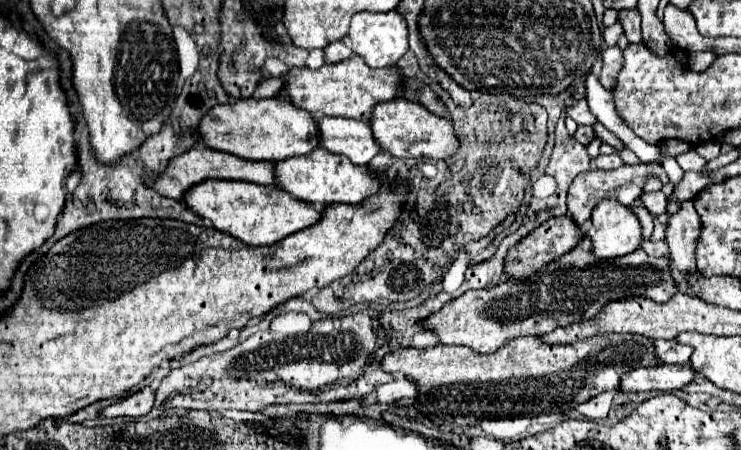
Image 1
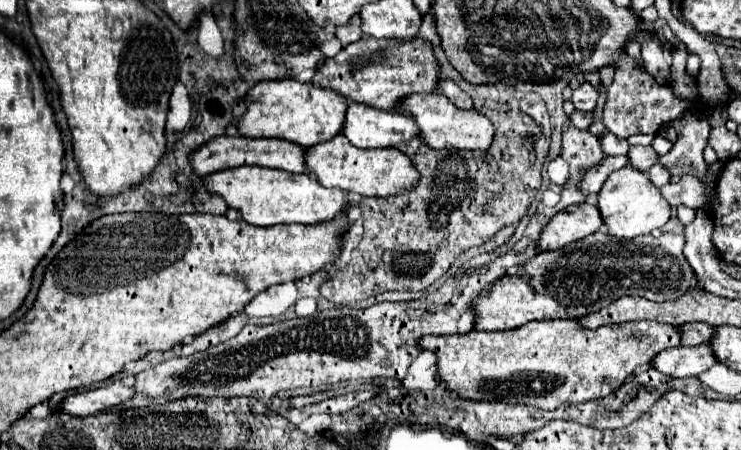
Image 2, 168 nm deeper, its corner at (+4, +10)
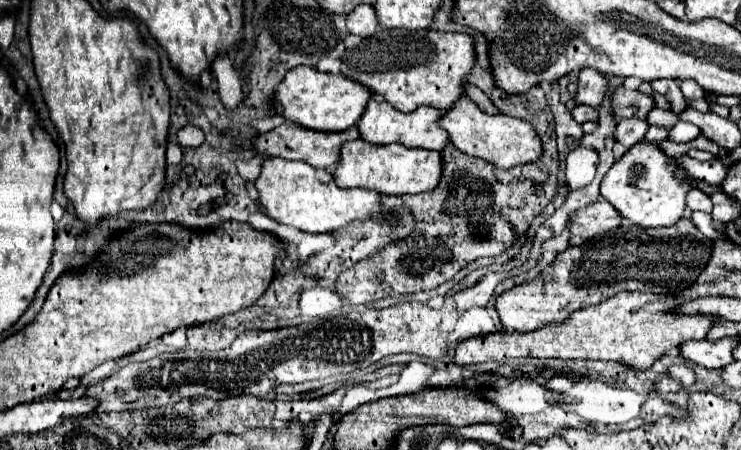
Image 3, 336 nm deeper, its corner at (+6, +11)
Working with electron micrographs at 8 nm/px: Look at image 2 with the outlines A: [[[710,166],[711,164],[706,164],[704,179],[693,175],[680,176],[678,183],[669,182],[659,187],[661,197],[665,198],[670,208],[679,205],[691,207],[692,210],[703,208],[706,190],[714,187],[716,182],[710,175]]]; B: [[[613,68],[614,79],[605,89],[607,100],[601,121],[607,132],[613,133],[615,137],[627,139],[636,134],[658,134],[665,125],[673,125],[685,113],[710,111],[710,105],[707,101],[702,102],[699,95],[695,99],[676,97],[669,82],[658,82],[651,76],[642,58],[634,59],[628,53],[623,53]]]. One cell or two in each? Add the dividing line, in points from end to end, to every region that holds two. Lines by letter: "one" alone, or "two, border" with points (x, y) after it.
A: one
B: one

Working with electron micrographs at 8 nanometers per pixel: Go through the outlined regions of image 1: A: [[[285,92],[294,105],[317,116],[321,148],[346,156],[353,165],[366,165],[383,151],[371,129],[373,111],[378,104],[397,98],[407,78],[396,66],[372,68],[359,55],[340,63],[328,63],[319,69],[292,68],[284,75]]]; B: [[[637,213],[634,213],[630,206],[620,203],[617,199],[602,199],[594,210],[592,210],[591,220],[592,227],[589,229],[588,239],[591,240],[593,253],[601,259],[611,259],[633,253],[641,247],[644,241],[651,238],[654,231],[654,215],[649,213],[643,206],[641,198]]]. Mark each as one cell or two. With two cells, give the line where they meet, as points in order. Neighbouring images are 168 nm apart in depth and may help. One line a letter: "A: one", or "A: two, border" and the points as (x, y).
A: two, border (318, 117), (320, 115), (350, 116), (369, 122)
B: two, border (637, 213), (636, 215), (641, 225), (642, 242)

